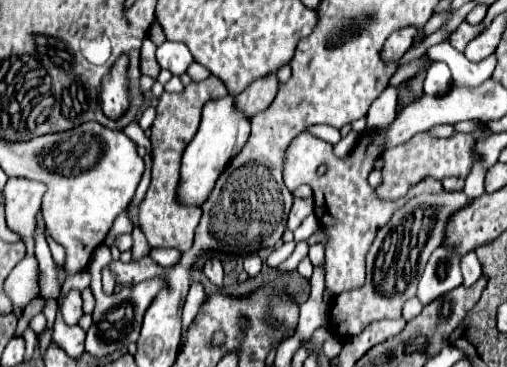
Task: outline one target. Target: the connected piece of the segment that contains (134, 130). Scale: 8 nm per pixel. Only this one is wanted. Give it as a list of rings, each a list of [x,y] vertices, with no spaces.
[[[134,121],[130,123],[127,127],[125,127],[123,132],[137,144],[144,144],[148,150],[151,148],[150,138],[145,135],[145,132],[141,129],[138,122]]]

